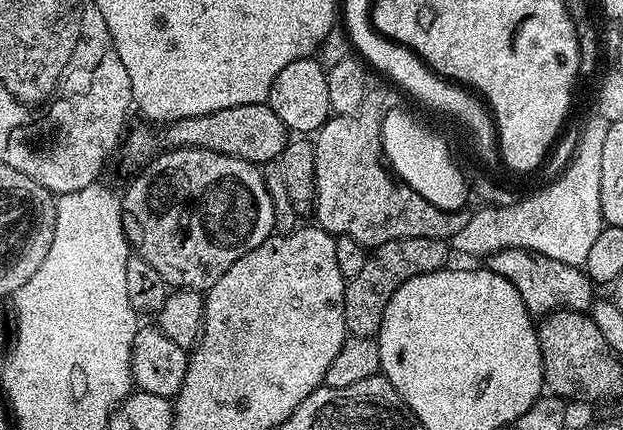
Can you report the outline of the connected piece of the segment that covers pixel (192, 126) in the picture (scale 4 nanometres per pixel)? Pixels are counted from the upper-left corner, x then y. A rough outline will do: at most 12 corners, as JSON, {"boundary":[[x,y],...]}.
{"boundary":[[266,102],[131,129],[134,168],[192,146],[245,162],[281,158],[286,125]]}

